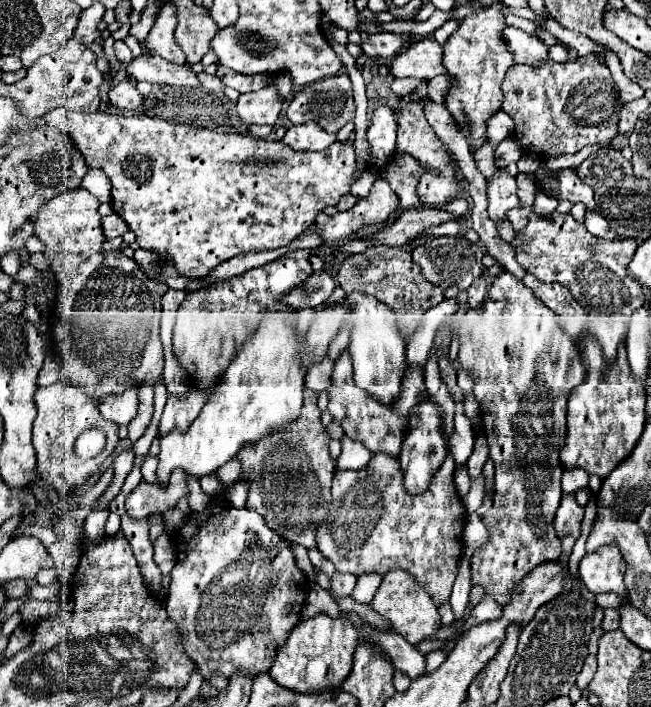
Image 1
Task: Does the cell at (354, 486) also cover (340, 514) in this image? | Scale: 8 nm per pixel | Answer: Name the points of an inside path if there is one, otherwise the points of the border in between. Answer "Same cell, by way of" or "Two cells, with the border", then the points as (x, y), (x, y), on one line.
Same cell, by way of (347, 500)

